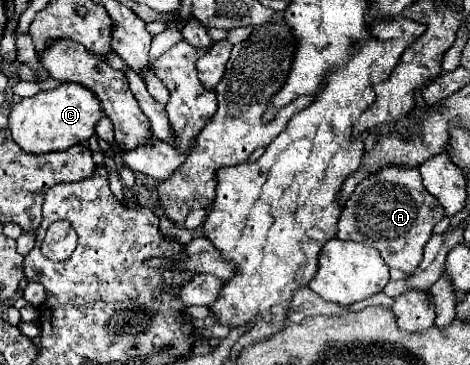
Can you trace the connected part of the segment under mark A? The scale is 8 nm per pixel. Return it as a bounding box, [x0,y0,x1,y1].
[338,168,442,274]

